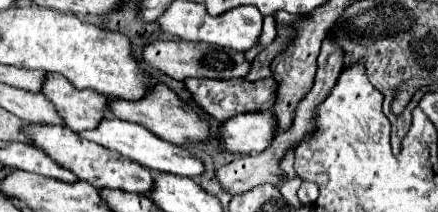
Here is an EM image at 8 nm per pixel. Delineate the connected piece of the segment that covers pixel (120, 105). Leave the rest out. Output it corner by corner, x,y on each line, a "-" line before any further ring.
155,84
145,98
137,100
137,102
127,102
127,100
109,100
109,112
115,118
127,120
127,122
135,122
145,126
147,130
151,130
155,136
165,138
167,142
175,142
179,146
185,144
193,144
193,142
205,142
211,138
209,134
209,122
193,110
189,108
185,102
179,100
179,96
169,90
165,84

